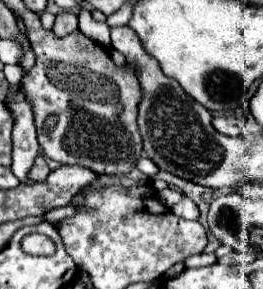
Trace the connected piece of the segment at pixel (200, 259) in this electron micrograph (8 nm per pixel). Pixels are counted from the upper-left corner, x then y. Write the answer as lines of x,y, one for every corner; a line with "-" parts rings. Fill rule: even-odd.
196,254
196,256
190,256
184,266
186,268
200,268
200,266
210,266
216,262
216,256
214,254

